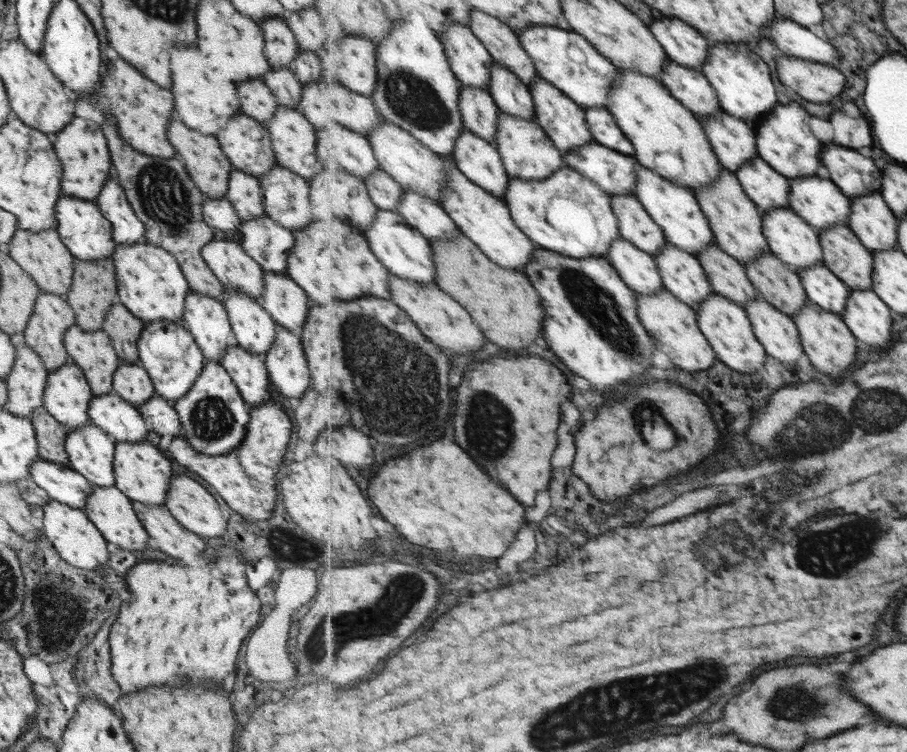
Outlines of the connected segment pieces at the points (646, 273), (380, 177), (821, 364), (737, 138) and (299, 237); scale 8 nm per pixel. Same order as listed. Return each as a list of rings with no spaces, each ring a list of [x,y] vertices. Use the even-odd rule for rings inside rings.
[[[621,237],[613,242],[608,259],[637,294],[659,294],[666,289],[655,256],[641,250],[631,241]]]
[[[382,168],[377,169],[368,178],[366,185],[370,197],[380,209],[397,212],[404,188],[391,173],[385,172]]]
[[[816,303],[805,305],[799,313],[793,315],[796,325],[800,329],[801,342],[804,345],[805,358],[815,364],[821,372],[839,378],[843,372],[851,370],[857,356],[857,338],[844,321],[842,315],[829,312]]]
[[[724,110],[701,118],[713,151],[717,152],[721,164],[730,171],[740,169],[741,165],[750,163],[759,154],[757,135],[753,124],[737,118]]]
[[[328,217],[321,220],[317,218],[309,226],[292,233],[294,245],[286,254],[285,274],[305,292],[311,304],[325,305],[325,302],[335,304],[337,301],[356,301],[363,296],[379,296],[379,298],[392,298],[391,272],[372,251],[365,234],[347,224],[339,218]],[[327,272],[333,272],[333,278],[327,278]]]

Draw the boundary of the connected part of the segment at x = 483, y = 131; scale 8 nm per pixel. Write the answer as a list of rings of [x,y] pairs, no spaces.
[[[464,86],[460,92],[460,111],[465,128],[495,144],[501,110],[489,90]]]

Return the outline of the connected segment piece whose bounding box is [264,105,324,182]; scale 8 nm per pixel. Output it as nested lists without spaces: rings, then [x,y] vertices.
[[[278,105],[264,126],[268,130],[277,165],[302,176],[305,182],[323,168],[324,164],[315,155],[315,127],[302,115],[300,109]]]

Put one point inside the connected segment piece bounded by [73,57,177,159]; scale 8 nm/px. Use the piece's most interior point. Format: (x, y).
(141, 110)

